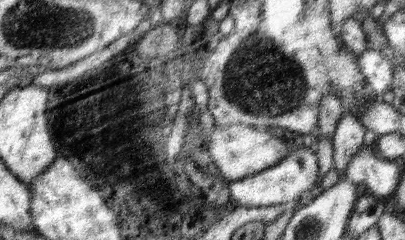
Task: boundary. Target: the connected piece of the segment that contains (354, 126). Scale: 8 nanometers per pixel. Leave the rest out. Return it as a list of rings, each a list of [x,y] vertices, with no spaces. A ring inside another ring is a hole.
[[[343,113],[339,123],[335,125],[335,133],[332,136],[333,159],[337,171],[346,172],[349,159],[363,145],[365,131],[366,128],[359,118],[351,113]]]

